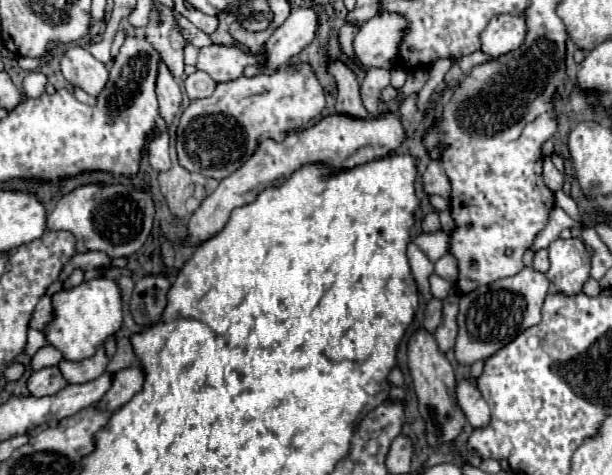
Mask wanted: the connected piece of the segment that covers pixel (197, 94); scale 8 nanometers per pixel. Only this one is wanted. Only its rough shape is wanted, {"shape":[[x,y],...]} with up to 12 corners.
{"shape":[[195,71],[185,79],[191,101],[209,97],[215,81],[205,71]]}

